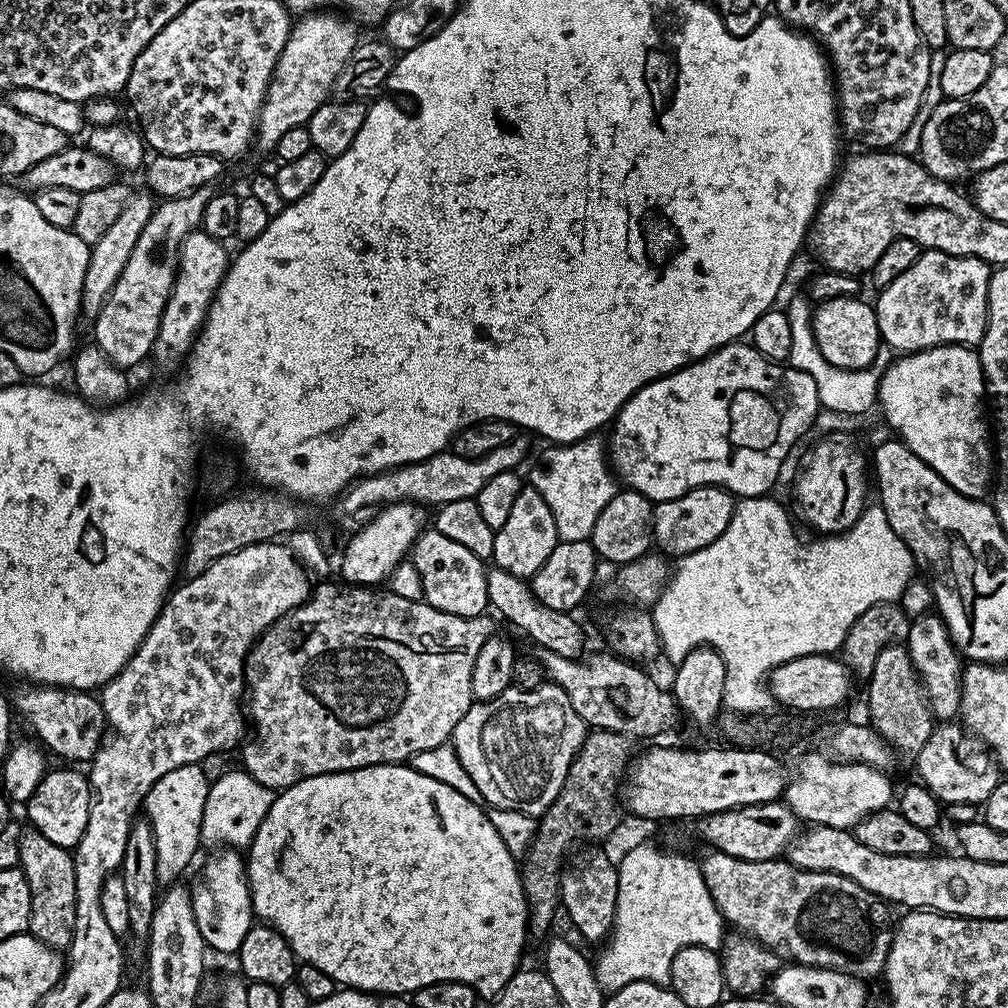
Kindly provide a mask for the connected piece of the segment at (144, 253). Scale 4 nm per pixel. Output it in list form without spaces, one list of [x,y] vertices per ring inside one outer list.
[[[199,188],[189,196],[179,196],[153,207],[150,222],[146,222],[142,234],[138,234],[138,242],[134,242],[134,250],[130,253],[130,262],[126,262],[126,270],[122,270],[118,282],[114,282],[114,290],[94,318],[95,347],[106,354],[110,363],[131,370],[135,364],[149,359],[160,329],[162,310],[172,293],[172,283],[176,280],[180,247],[188,235],[200,228],[209,195],[208,188]]]

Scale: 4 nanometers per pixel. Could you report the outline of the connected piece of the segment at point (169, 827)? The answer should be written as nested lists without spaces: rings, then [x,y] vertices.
[[[198,764],[169,769],[146,794],[142,810],[155,834],[156,883],[165,888],[174,884],[201,847],[201,822],[211,779]]]

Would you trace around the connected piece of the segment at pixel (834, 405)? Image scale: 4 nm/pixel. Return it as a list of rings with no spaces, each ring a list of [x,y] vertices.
[[[801,294],[801,296],[794,297],[786,305],[786,311],[790,318],[790,354],[787,363],[791,367],[797,368],[802,374],[810,374],[810,378],[814,378],[820,407],[860,416],[870,413],[871,408],[875,409],[880,394],[881,369],[873,366],[846,370],[838,366],[830,366],[830,362],[826,362],[826,358],[822,358],[822,350],[818,350],[818,342],[814,338],[812,329],[814,304],[807,295]]]

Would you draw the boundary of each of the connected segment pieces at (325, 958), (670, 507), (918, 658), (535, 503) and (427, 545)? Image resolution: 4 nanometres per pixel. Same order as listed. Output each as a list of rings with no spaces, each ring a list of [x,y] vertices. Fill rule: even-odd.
[[[404,762],[376,764],[372,768],[355,768],[349,772],[327,772],[321,776],[306,776],[302,782],[283,789],[273,799],[266,818],[262,818],[262,826],[258,826],[252,843],[247,849],[246,871],[248,873],[248,889],[252,892],[253,913],[268,927],[280,932],[282,938],[286,938],[286,942],[291,946],[297,961],[310,966],[318,966],[318,970],[330,974],[330,978],[334,978],[337,985],[343,986],[348,990],[359,990],[373,994],[411,994],[422,986],[430,986],[430,982],[450,982],[453,980],[454,982],[471,984],[476,990],[477,997],[484,998],[484,996],[488,996],[487,998],[495,998],[502,990],[502,986],[506,986],[506,982],[510,982],[510,978],[521,967],[520,959],[524,956],[524,943],[529,943],[530,940],[528,934],[528,903],[524,897],[524,884],[520,881],[521,869],[518,867],[517,857],[512,856],[510,850],[506,850],[506,842],[502,842],[498,830],[490,822],[487,811],[477,801],[466,798],[466,794],[458,794],[458,790],[454,790],[454,786],[446,786],[446,782],[438,782],[438,778],[426,778],[426,774],[414,770]]]
[[[695,488],[673,500],[659,501],[652,510],[652,539],[665,557],[689,556],[714,542],[730,526],[737,501],[725,488]]]
[[[936,614],[915,617],[908,625],[906,647],[912,659],[912,665],[916,668],[916,673],[920,676],[920,686],[924,690],[924,696],[928,700],[933,717],[940,722],[955,721],[960,715],[960,673],[962,671],[962,657],[948,636],[948,627],[946,627],[939,615]]]
[[[524,486],[510,510],[510,518],[506,518],[506,522],[496,529],[491,563],[515,576],[531,578],[538,570],[542,570],[546,558],[554,554],[554,546],[560,541],[558,526],[554,526],[554,514],[550,514],[546,498],[542,498],[536,488]]]
[[[425,530],[412,543],[410,559],[424,591],[423,603],[434,606],[446,614],[460,616],[463,620],[485,615],[489,611],[488,591],[486,590],[485,561],[478,559],[466,546],[446,538],[446,534],[435,530]]]

